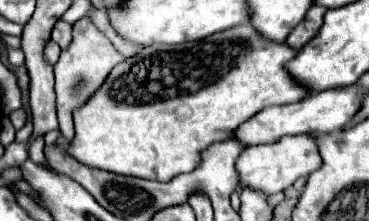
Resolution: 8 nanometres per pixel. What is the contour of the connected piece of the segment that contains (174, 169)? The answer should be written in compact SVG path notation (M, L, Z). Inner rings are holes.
M249 22L225 32L217 32L199 42L145 46L133 58L117 64L91 100L75 110L75 138L71 140L69 154L93 168L169 182L177 174L197 168L205 148L209 148L213 142L233 138L237 126L263 108L297 102L309 94L309 90L285 68L295 54L297 50L289 48L287 44L263 38L255 28L251 28Z

